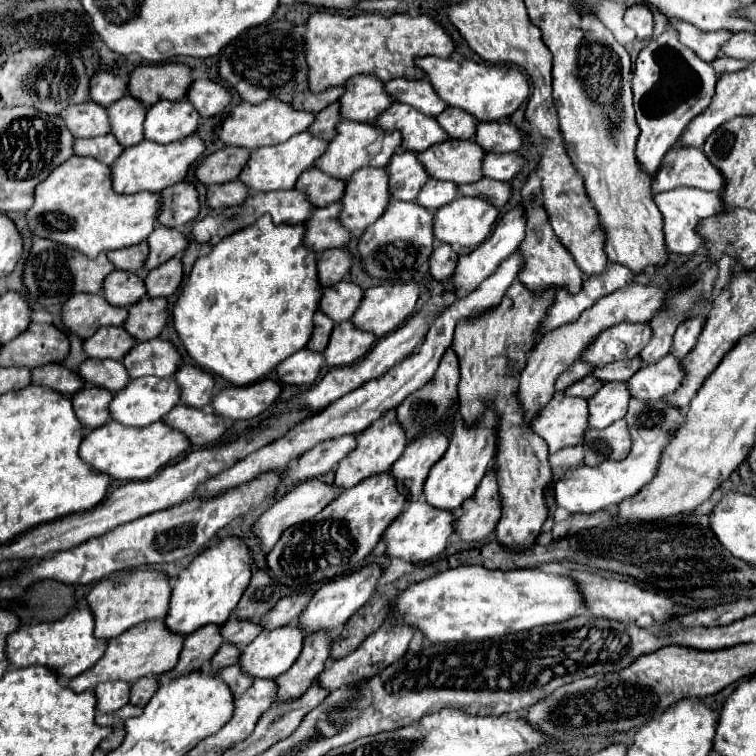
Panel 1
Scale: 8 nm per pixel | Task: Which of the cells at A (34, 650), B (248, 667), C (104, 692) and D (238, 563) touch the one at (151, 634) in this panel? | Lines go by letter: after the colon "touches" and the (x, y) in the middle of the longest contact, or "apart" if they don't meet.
A: touches (88, 668)
B: apart
C: touches (112, 681)
D: touches (171, 631)

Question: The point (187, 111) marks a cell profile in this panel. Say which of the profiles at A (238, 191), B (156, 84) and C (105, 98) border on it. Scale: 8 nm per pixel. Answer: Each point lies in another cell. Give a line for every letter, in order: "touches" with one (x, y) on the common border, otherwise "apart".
A: apart
B: touches (167, 100)
C: apart

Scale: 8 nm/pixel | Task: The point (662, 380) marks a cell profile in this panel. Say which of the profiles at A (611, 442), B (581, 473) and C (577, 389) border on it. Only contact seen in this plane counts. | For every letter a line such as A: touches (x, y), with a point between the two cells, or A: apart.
A: apart
B: touches (647, 399)
C: apart

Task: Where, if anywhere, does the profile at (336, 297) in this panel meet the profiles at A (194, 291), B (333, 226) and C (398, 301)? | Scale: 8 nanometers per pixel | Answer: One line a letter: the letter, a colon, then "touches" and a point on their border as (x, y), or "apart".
A: touches (321, 298)
B: apart
C: touches (359, 305)

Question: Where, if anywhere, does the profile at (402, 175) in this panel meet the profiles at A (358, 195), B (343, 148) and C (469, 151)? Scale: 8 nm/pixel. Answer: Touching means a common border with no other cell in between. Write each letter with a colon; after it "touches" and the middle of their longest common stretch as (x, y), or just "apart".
A: touches (388, 183)
B: touches (392, 156)
C: touches (422, 165)

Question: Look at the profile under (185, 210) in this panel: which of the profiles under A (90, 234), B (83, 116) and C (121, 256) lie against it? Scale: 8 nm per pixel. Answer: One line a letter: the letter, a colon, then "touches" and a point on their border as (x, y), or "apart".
A: touches (158, 208)
B: apart
C: apart

